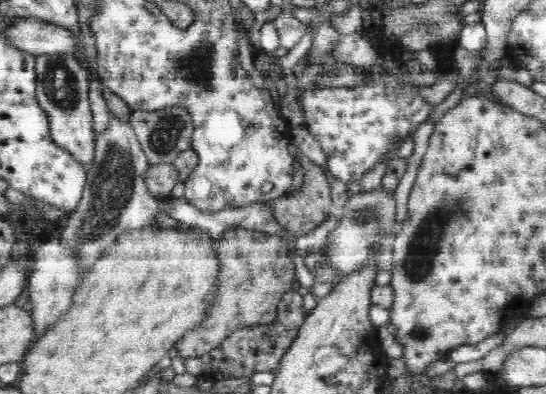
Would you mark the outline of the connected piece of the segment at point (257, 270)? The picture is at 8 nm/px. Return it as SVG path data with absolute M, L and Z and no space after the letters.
M240 227L228 229L221 235L226 236L226 244L222 244L222 296L218 296L218 308L214 308L214 316L210 316L210 320L206 320L206 324L202 324L194 336L186 336L186 340L178 344L176 350L184 359L199 357L218 348L227 336L238 329L274 322L282 295L294 288L294 280L298 280L298 261L290 256L290 248L280 236Z

